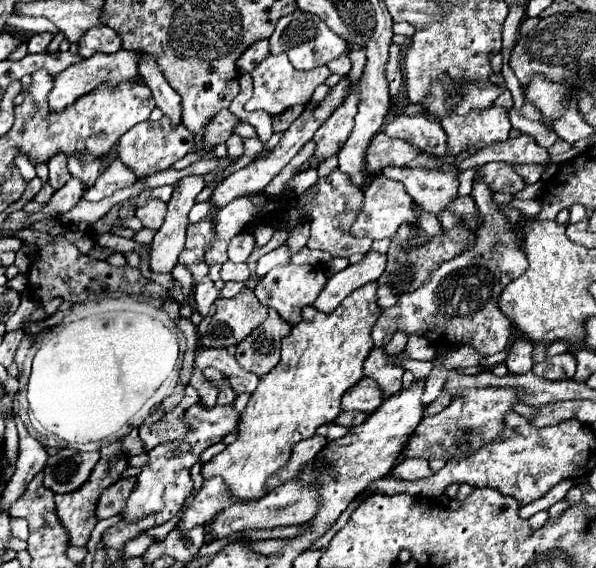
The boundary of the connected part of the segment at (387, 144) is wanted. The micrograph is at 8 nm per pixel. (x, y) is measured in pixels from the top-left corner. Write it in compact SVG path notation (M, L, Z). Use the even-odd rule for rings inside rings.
M380 131L372 139L372 143L366 151L364 171L368 175L374 175L374 173L380 173L384 167L404 167L408 161L412 161L418 155L420 155L420 151L416 147L412 147L410 143L406 143L402 139L392 139Z

